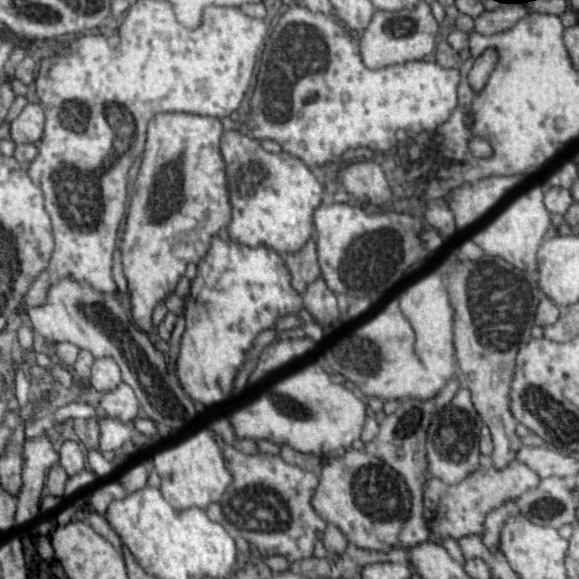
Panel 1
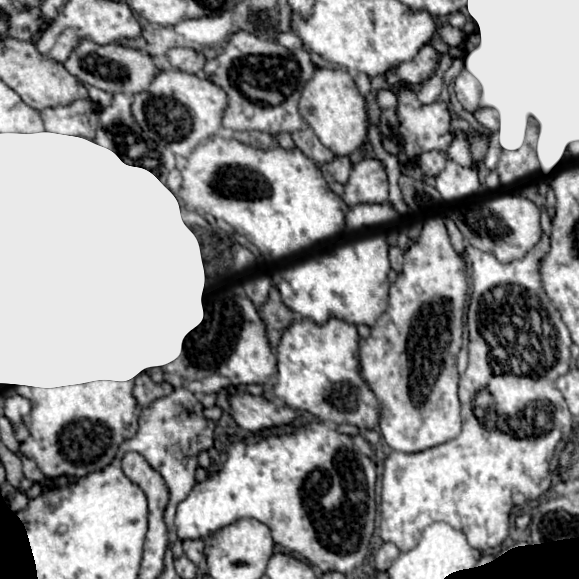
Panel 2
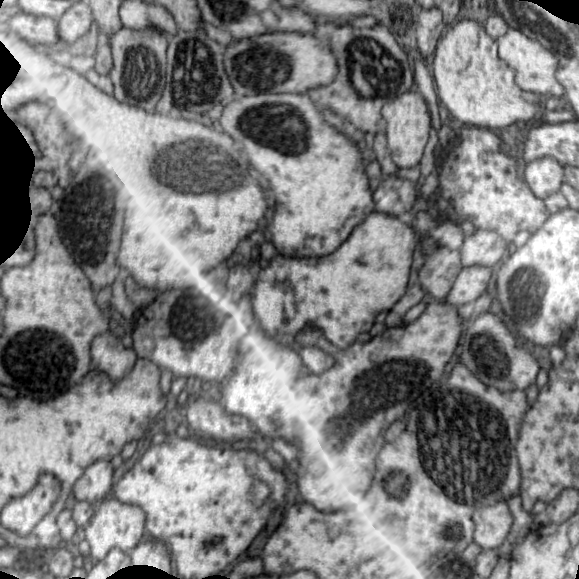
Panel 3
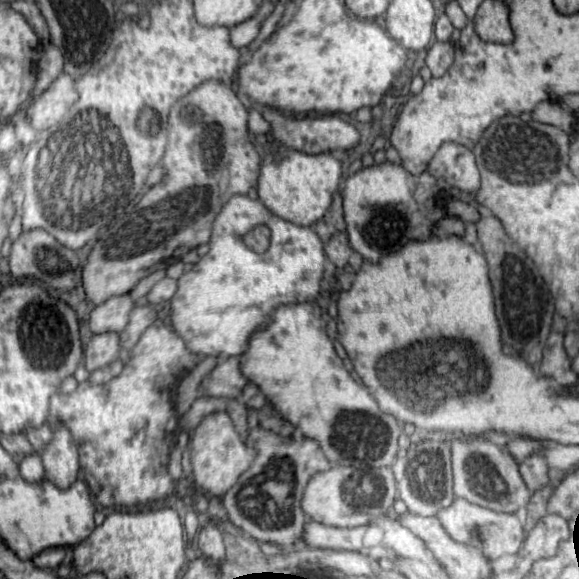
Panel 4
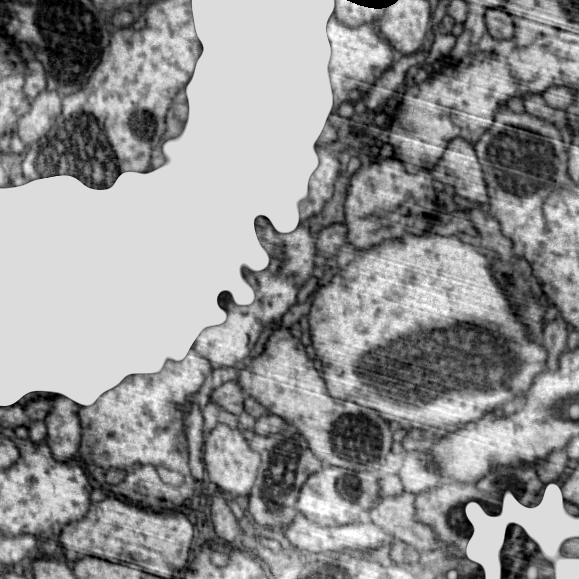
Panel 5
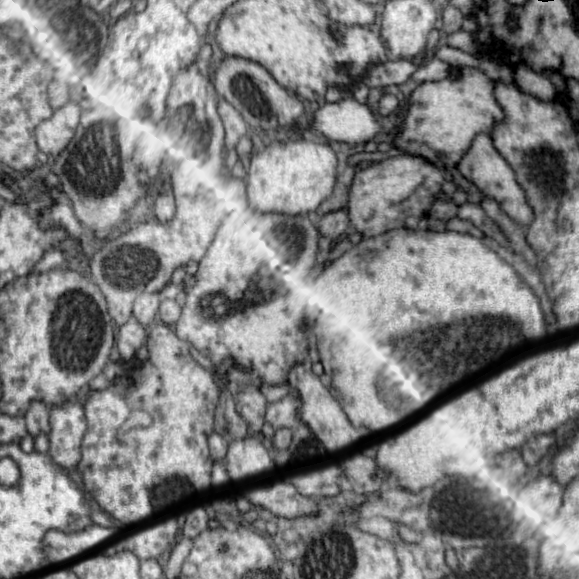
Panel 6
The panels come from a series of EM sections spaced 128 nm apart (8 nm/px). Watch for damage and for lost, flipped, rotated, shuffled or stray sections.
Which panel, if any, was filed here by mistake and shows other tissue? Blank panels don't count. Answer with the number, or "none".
none

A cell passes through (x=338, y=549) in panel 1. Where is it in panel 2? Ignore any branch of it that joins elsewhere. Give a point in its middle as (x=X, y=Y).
(x=185, y=59)

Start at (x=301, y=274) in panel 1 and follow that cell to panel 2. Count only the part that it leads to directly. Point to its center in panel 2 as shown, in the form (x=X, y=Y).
(x=274, y=316)

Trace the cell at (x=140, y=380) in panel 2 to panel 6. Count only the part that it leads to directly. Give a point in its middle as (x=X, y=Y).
(x=491, y=173)

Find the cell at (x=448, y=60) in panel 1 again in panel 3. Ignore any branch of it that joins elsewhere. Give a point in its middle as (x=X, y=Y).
(x=81, y=513)

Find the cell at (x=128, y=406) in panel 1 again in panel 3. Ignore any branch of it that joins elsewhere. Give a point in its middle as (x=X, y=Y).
(x=481, y=247)

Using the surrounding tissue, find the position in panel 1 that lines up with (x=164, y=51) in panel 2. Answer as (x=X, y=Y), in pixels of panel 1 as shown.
(x=355, y=552)

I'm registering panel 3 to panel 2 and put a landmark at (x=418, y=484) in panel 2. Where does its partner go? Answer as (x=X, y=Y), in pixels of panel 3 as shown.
(x=317, y=530)

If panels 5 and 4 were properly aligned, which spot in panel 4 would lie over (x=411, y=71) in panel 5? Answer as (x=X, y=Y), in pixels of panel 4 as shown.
(x=418, y=68)

